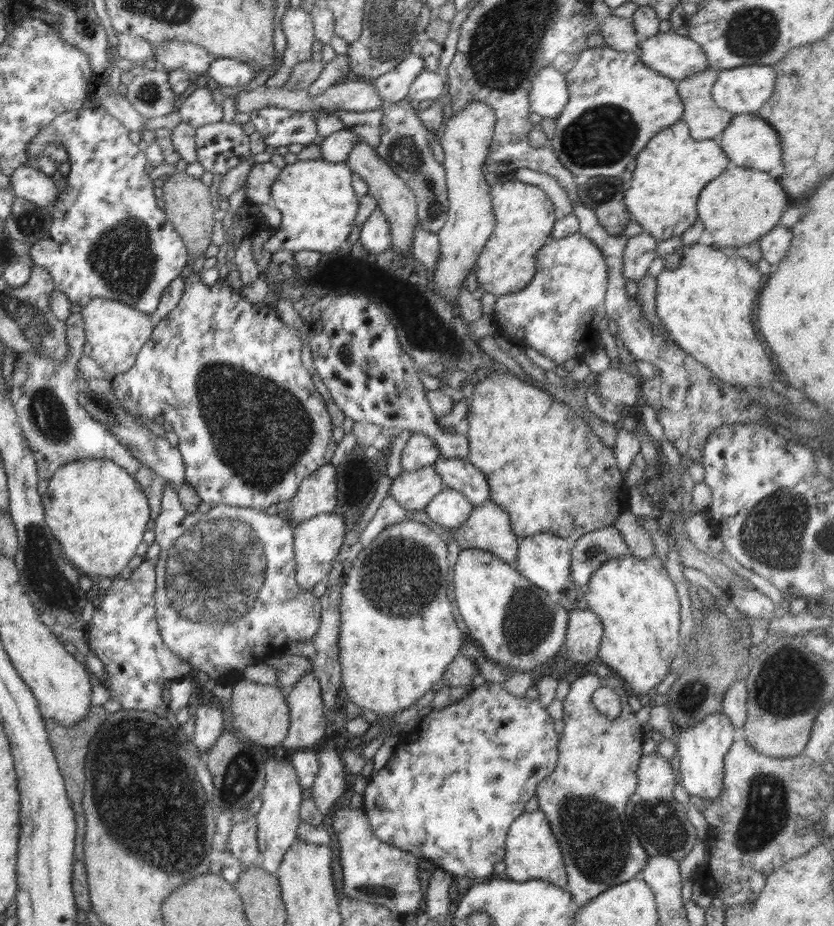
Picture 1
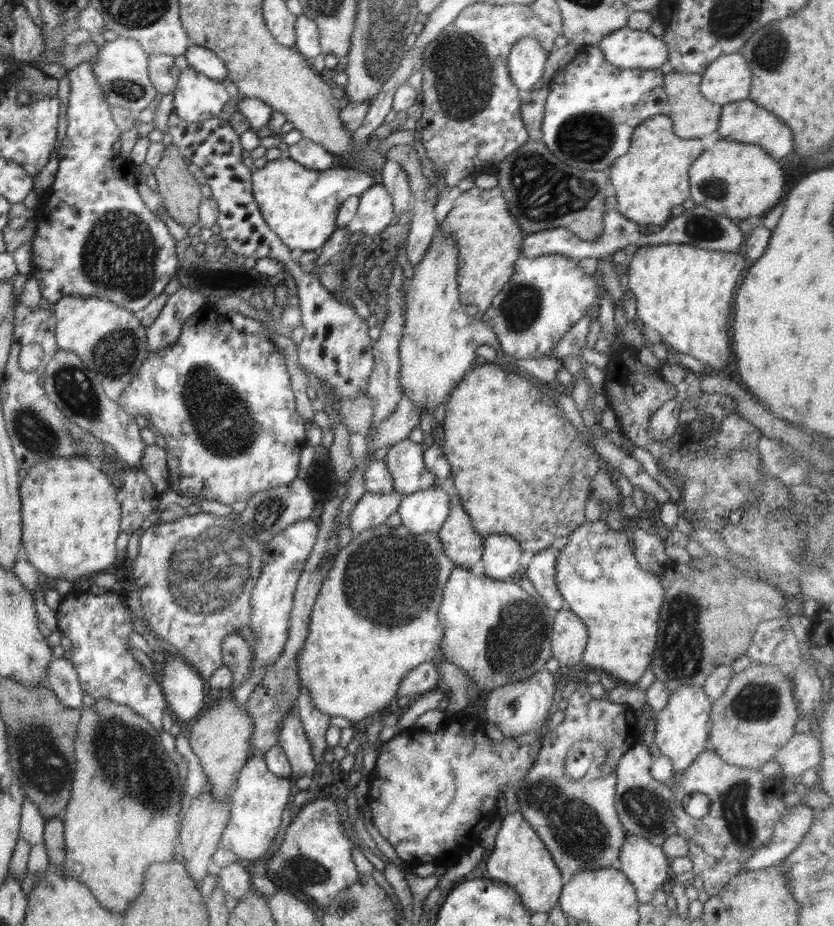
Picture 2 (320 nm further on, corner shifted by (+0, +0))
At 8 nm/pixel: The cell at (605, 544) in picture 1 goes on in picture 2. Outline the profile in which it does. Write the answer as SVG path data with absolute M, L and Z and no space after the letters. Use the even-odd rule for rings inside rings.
M549 549L536 554L526 568L526 576L534 585L538 598L542 600L548 608L559 611L568 608L567 602L564 601L558 585L556 585L555 568L556 558L560 550Z

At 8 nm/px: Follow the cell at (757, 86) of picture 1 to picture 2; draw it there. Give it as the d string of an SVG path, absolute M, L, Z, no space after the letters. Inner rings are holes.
M739 53L720 56L701 76L701 93L713 104L724 106L750 98L752 72Z

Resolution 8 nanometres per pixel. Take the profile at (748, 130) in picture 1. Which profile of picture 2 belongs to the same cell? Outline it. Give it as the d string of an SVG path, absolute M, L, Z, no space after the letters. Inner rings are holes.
M749 99L721 106L718 131L722 139L755 144L763 148L764 151L776 160L782 158L782 156L788 156L794 150L793 132L790 128L774 114L757 106Z

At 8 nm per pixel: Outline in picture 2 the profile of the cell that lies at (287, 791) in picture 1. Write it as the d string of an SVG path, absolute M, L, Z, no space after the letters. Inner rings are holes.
M248 757L230 794L229 823L222 833L221 847L234 852L239 860L250 860L254 864L264 858L276 844L274 838L280 832L282 812L289 804L290 790L288 778L270 772L263 757Z

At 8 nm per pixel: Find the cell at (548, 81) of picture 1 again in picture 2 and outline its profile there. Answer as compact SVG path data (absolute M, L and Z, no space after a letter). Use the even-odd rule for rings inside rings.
M520 38L518 44L512 46L508 58L508 71L513 84L522 93L532 90L545 72L548 53L534 38Z

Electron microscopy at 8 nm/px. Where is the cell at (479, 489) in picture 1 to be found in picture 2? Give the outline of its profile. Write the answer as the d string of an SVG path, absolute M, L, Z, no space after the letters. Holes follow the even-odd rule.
M408 437L389 447L383 460L392 475L393 490L409 495L440 488L440 484L435 484L435 476L424 466L424 448L423 444Z

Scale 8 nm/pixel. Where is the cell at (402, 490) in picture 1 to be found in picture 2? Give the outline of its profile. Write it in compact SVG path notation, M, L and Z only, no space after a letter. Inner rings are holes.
M395 490L386 494L366 492L350 513L352 533L360 533L385 523L389 516L397 512L398 505L405 496L403 492Z

